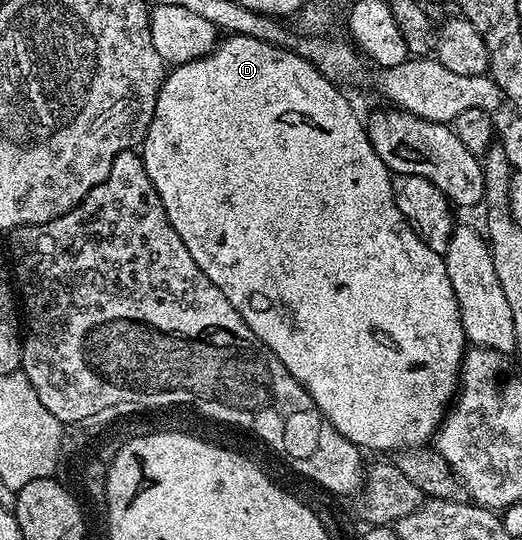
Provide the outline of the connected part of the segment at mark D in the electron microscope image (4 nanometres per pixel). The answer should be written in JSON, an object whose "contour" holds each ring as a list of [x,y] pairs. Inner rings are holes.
{"contour":[[[229,35],[224,39],[221,39],[216,47],[202,58],[198,58],[194,62],[175,65],[165,75],[164,85],[160,87],[158,102],[154,106],[154,118],[150,122],[148,133],[142,145],[142,155],[146,174],[150,174],[150,182],[154,182],[154,190],[158,190],[158,198],[162,198],[166,218],[170,222],[170,226],[174,226],[174,230],[178,230],[178,238],[182,238],[182,242],[186,242],[186,250],[190,250],[190,258],[194,258],[194,262],[198,262],[198,270],[202,270],[202,274],[206,274],[206,278],[210,278],[210,282],[214,282],[214,286],[218,286],[218,290],[222,290],[222,294],[226,294],[226,302],[230,302],[230,306],[234,306],[234,310],[238,310],[238,314],[242,314],[246,326],[250,326],[250,330],[254,330],[254,334],[258,334],[260,341],[276,355],[278,362],[282,362],[282,366],[286,366],[286,370],[290,370],[292,377],[308,391],[310,398],[318,406],[318,410],[331,422],[334,430],[338,430],[338,434],[342,434],[347,440],[354,442],[357,448],[361,450],[369,448],[372,452],[396,454],[401,450],[425,447],[435,437],[440,424],[443,423],[448,414],[454,397],[457,395],[460,383],[460,367],[464,363],[466,351],[466,337],[460,317],[458,298],[454,298],[454,286],[450,286],[450,274],[446,274],[446,262],[443,255],[430,250],[430,246],[426,246],[426,242],[422,242],[419,234],[408,225],[408,219],[404,217],[402,210],[398,210],[398,202],[394,202],[394,190],[392,189],[393,173],[389,172],[382,162],[382,158],[378,158],[378,154],[368,137],[365,121],[362,116],[360,120],[359,114],[352,109],[351,102],[340,93],[343,91],[337,85],[324,77],[310,61],[289,48],[282,48],[248,36]]]}

